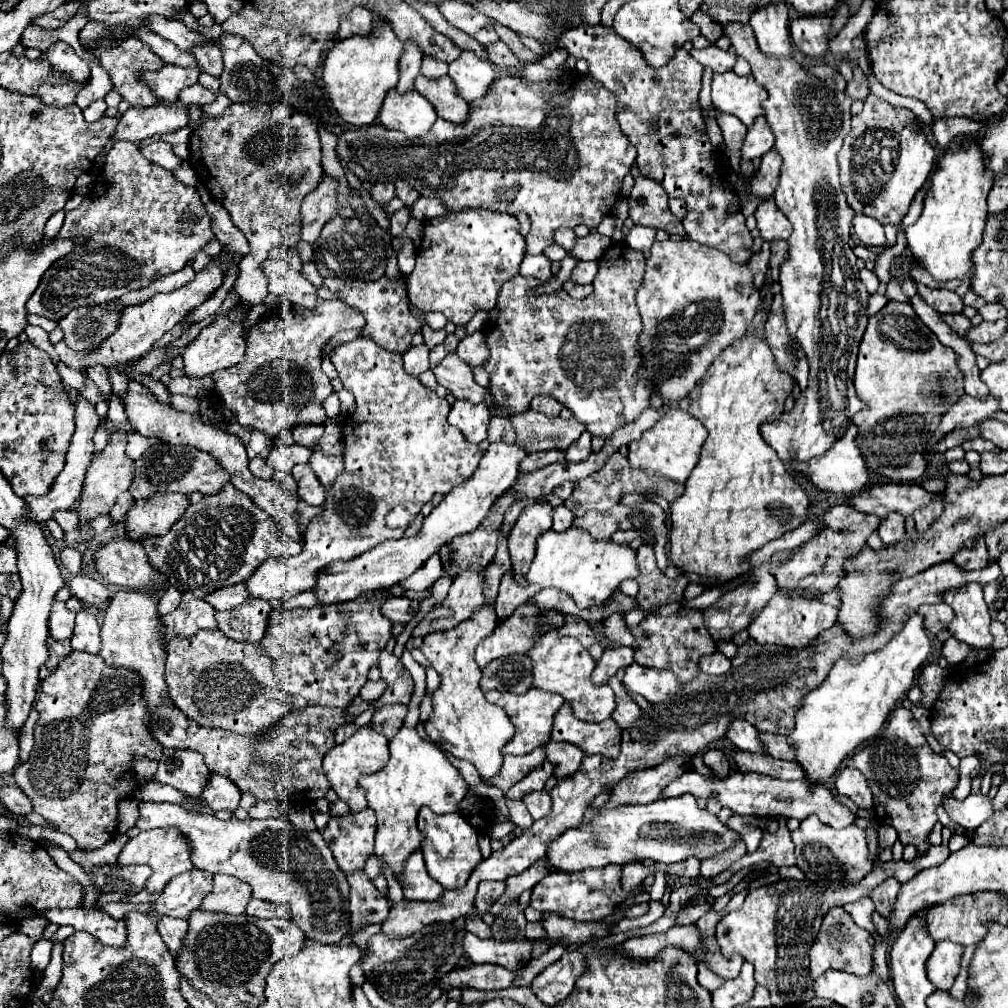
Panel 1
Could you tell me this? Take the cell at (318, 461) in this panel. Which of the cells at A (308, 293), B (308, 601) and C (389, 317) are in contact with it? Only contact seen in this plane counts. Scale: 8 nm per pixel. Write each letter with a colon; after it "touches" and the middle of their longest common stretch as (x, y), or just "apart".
A: apart
B: apart
C: apart

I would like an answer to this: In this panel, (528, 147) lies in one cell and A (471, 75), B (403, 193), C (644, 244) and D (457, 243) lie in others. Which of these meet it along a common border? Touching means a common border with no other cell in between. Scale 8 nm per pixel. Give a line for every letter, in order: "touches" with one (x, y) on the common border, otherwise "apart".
A: touches (487, 92)
B: touches (409, 183)
C: apart
D: touches (482, 209)

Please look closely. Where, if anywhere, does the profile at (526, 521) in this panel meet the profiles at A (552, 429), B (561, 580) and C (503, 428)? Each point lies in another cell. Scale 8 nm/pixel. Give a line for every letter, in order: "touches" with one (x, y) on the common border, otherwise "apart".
A: apart
B: touches (534, 555)
C: apart

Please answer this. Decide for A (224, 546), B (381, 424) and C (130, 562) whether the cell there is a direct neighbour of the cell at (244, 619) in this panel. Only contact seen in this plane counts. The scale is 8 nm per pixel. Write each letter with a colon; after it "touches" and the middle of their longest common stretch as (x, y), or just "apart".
A: apart
B: touches (260, 598)
C: apart

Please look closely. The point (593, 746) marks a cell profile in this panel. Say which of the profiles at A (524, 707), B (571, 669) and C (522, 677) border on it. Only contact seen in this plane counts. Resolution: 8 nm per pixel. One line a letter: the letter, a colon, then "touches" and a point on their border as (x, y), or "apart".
A: touches (553, 720)
B: touches (581, 718)
C: apart

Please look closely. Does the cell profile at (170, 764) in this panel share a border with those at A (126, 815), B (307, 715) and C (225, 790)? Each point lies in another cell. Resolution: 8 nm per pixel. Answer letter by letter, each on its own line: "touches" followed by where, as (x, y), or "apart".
A: apart
B: touches (192, 750)
C: touches (206, 785)

